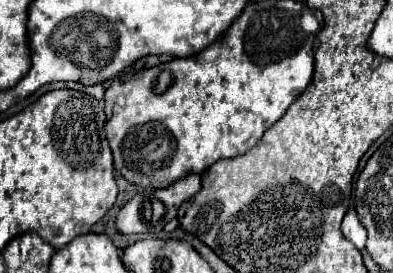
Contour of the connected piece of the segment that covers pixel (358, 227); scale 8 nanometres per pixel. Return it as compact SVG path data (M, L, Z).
M353 209L347 211L341 229L343 229L343 235L345 235L349 241L353 241L359 249L365 247L365 241L367 241L367 229L365 229L365 225L361 225L361 219L357 217L357 213L355 213Z

